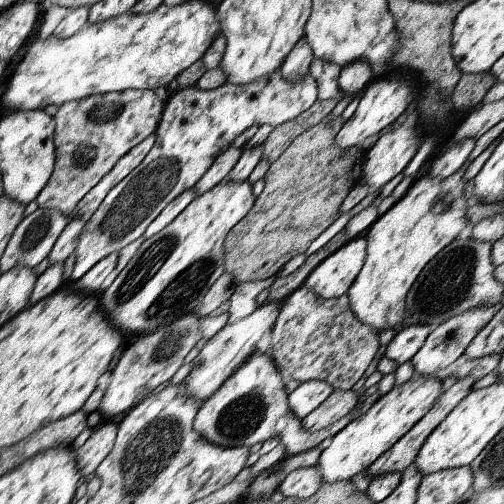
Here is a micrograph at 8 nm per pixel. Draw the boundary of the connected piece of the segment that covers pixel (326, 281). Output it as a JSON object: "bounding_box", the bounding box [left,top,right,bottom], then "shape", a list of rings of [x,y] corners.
{"bounding_box":[304,235,366,299],"shape":[[[366,235],[349,240],[341,249],[325,258],[306,277],[304,284],[325,299],[346,294],[363,267],[366,251]]]}

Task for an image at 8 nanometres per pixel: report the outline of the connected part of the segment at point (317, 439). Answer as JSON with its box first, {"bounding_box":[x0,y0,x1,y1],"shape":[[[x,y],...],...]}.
{"bounding_box":[193,351,377,456],"shape":[[[252,351],[248,358],[222,383],[222,386],[198,409],[193,422],[194,430],[200,433],[208,442],[230,448],[230,447],[251,447],[256,442],[264,442],[274,437],[280,437],[282,444],[289,450],[288,456],[294,456],[298,453],[310,450],[318,446],[326,436],[332,438],[338,431],[341,431],[349,422],[352,422],[357,416],[360,416],[370,404],[377,399],[373,397],[366,404],[364,409],[354,408],[350,414],[334,422],[328,428],[310,432],[307,431],[302,421],[292,412],[286,395],[286,379],[284,374],[276,368],[275,362],[266,355],[258,354],[258,351]]]}

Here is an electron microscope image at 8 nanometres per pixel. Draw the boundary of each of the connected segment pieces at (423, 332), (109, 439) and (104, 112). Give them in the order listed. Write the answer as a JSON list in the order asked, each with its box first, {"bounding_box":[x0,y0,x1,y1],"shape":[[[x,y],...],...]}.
[{"bounding_box":[385,325,432,364],"shape":[[[412,325],[398,331],[386,347],[385,356],[396,364],[404,364],[425,345],[432,328],[426,325]]]},{"bounding_box":[77,421,117,480],"shape":[[[105,421],[93,427],[92,434],[82,446],[77,448],[77,465],[81,468],[82,480],[106,458],[117,437],[117,424]]]},{"bounding_box":[36,89,165,218],"shape":[[[126,89],[64,103],[53,116],[55,167],[36,198],[38,206],[59,210],[70,218],[78,202],[112,170],[118,159],[155,132],[164,107],[165,103],[152,89]]]}]

